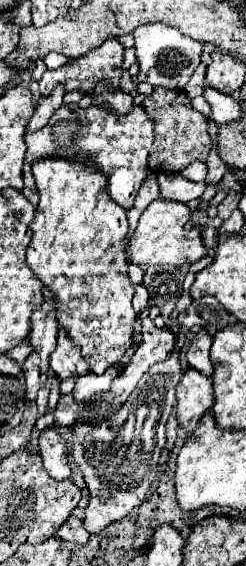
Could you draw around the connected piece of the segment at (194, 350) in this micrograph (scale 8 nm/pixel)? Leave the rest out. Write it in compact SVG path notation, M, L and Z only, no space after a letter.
M200 330L194 340L190 342L188 346L188 352L186 352L186 360L188 364L198 370L200 374L204 376L212 376L212 362L210 362L210 346L212 346L212 338L208 336L208 332Z

